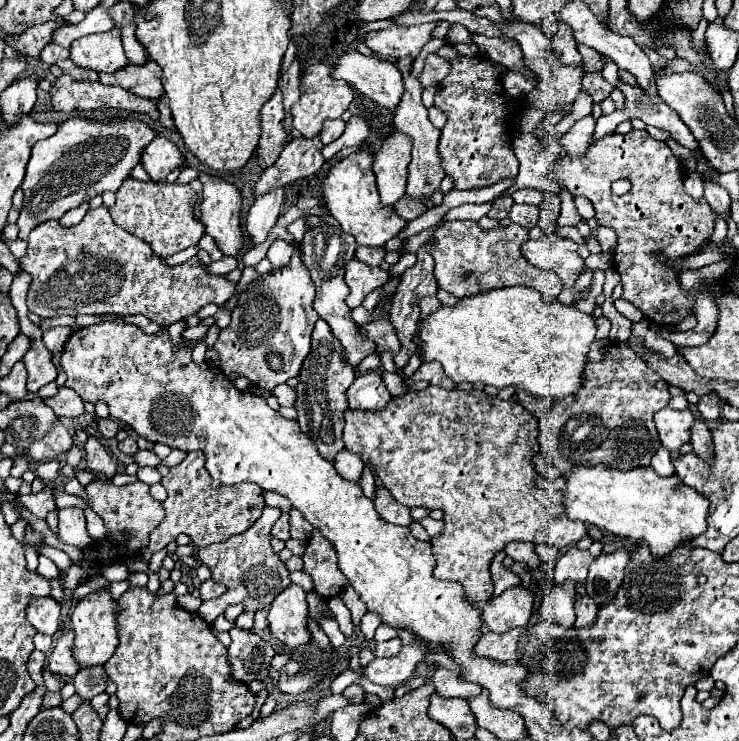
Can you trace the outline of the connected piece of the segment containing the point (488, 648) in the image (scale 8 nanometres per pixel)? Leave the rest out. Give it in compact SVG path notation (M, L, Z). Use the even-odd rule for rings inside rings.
M511 628L509 632L485 632L475 646L475 652L485 658L499 662L517 662L519 660L519 640L527 634L527 628Z

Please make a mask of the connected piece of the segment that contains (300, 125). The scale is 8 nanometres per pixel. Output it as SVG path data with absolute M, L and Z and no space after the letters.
M323 62L311 66L305 70L305 74L301 76L301 98L299 102L293 106L293 128L297 128L303 138L315 138L321 132L323 120L327 118L341 118L341 114L349 108L351 100L353 100L353 90L347 82L343 80L335 80L331 76L331 68Z

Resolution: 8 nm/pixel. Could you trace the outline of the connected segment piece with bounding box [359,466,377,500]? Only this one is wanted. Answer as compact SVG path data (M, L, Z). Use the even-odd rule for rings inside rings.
M367 466L365 470L363 470L363 476L361 476L361 480L359 480L359 486L363 488L363 492L365 492L365 496L367 498L375 498L375 476L373 476L373 472L371 472L371 468Z

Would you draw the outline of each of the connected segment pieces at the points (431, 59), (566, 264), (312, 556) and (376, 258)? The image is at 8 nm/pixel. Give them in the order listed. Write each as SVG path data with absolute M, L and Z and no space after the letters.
M435 52L429 54L427 60L425 60L425 68L421 72L421 78L419 78L421 80L421 86L427 88L427 86L431 86L435 82L441 82L447 76L447 72L449 72L449 60L441 58Z
M557 234L527 240L521 246L521 252L533 266L555 272L569 290L575 290L575 282L585 270L585 262L577 254L577 244Z
M313 528L311 538L305 546L303 562L303 572L313 578L315 592L319 592L319 596L337 596L347 586L347 576L343 576L337 566L335 548L331 548L329 540L323 540L323 534L317 528Z
M357 246L355 250L355 258L369 264L369 266L379 266L381 260L385 256L383 248L367 248L367 246Z

